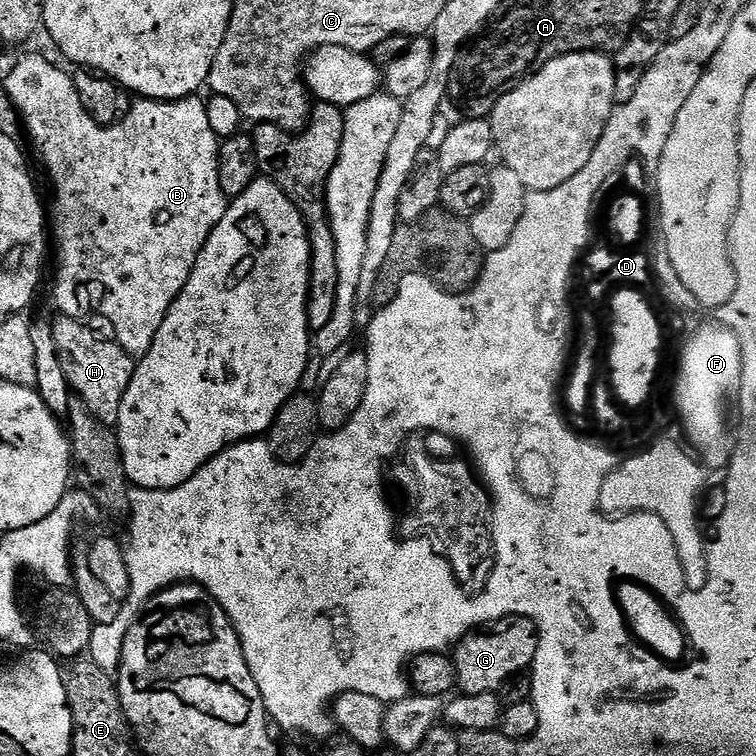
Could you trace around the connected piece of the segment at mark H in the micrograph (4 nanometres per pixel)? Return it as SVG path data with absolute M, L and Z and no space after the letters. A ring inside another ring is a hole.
M63 314L57 317L52 320L54 342L62 358L62 370L69 388L86 405L90 414L98 418L98 422L115 426L118 422L118 410L122 410L122 398L136 373L137 361L115 339L103 340L102 337L95 336L84 325L87 323L83 319Z

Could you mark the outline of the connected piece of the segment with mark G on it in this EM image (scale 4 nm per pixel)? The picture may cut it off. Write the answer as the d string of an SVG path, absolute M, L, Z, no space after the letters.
M525 616L502 617L492 624L483 625L482 630L469 632L454 648L459 691L466 696L499 693L507 680L531 669L536 663L539 645L540 635L536 624Z

